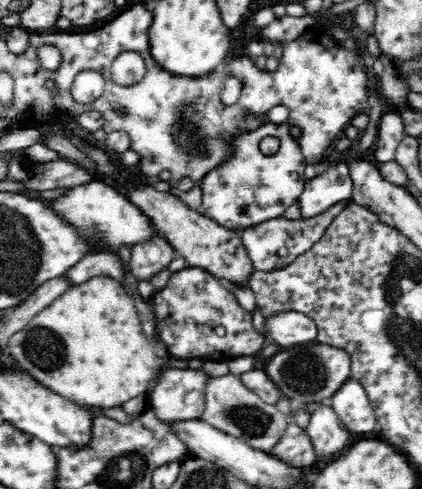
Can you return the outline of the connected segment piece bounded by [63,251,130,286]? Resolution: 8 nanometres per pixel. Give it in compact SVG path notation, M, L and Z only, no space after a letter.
M112 251L92 252L75 265L63 275L70 285L86 283L96 276L110 276L125 286L124 275L130 272L130 268L125 268L120 262L119 254Z

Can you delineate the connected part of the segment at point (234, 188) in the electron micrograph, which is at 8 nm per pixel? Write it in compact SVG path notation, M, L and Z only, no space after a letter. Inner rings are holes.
M268 122L256 130L242 131L232 139L232 154L199 183L203 216L222 227L242 232L282 217L296 203L307 181L304 175L307 164L298 140L290 135L290 127L288 122ZM266 136L276 136L280 140L278 150L270 155L263 154L258 146Z

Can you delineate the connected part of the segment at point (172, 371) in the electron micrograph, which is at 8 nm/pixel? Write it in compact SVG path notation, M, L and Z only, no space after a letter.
M168 367L149 395L148 407L153 406L156 417L162 422L198 419L204 414L204 388L208 375L200 369Z

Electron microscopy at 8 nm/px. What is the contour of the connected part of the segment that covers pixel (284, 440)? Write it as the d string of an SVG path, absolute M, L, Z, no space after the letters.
M295 421L288 423L284 436L281 436L269 454L278 455L278 458L288 466L300 469L310 469L316 459L310 435Z

